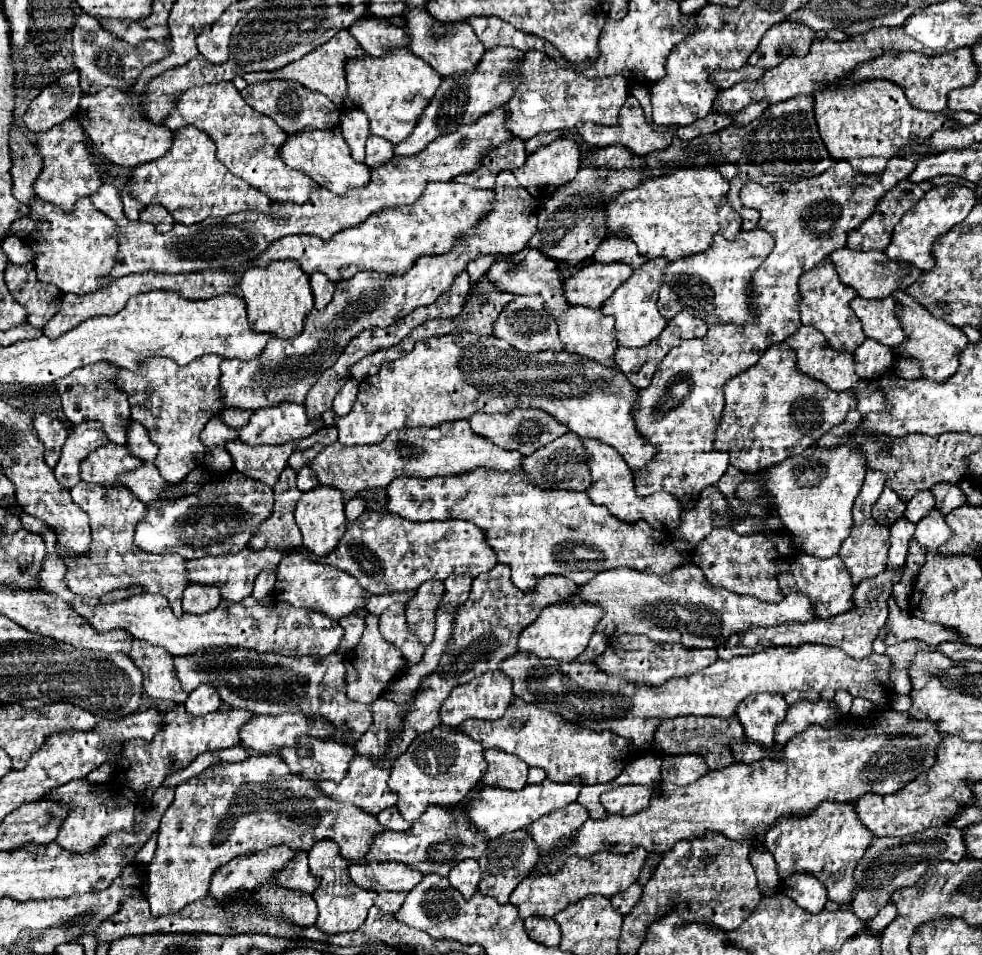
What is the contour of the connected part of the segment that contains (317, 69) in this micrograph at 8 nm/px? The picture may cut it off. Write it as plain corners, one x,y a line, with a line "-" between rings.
340,29
330,41
326,41
320,47
316,47
314,51
304,55
302,59
292,61
286,67
276,69
276,71
248,73
248,75
244,75
244,79
246,79
246,83
260,83
260,81
270,81
270,79
294,79
294,81
302,83
304,87
308,87
310,91
324,93
328,99
332,99
332,103
336,103
336,107
344,109
344,107
352,107
352,101
350,101
348,91
346,91
348,89
346,87
346,63
348,63
348,59
362,59
364,55
366,55
366,51
350,35
350,31
348,29

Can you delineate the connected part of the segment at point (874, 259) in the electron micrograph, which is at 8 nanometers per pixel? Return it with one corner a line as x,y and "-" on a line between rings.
842,247
840,251
834,251
830,261
834,263
834,267
840,275
840,281
848,287
854,287
858,291
858,295
864,299
892,297
896,291
906,289
910,283
914,283
922,275
922,271
918,267
914,267
910,263
902,263
902,261
892,261
882,251
854,251
854,249

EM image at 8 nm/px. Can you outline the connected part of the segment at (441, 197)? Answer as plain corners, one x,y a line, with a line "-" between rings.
456,181
450,183
428,183
424,189
422,197
408,205
408,207
398,207
392,211
382,211
372,215
372,219
366,219
360,227
350,227
346,231
340,231
340,235
334,235
330,241
322,241
320,237
310,237
310,235
290,235
282,237
276,243
272,243
264,255
256,259
256,265
270,265
270,261
282,261
282,259
294,259
300,263
302,271
306,275
310,273
324,273
332,283
352,279
358,271
378,271
386,275
402,275
414,267
414,263
422,255
442,255
448,253
456,241
464,237
466,231
478,227
492,211
492,201
494,193
486,189
474,189
470,185
462,185

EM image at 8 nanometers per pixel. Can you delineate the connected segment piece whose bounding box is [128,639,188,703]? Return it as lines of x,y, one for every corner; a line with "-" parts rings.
132,639
130,659
144,673
144,691
154,699
170,699
176,703
184,703
188,697
174,671
174,657
156,645
148,645
140,639

